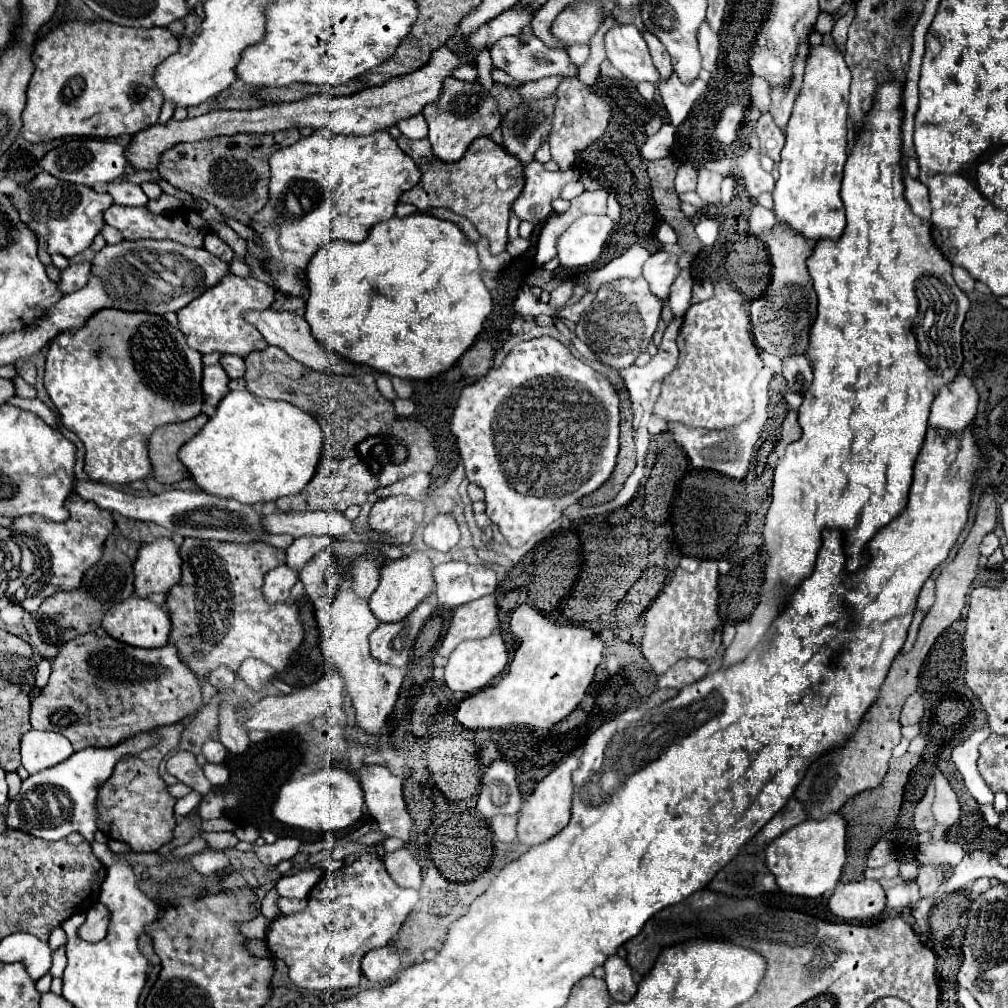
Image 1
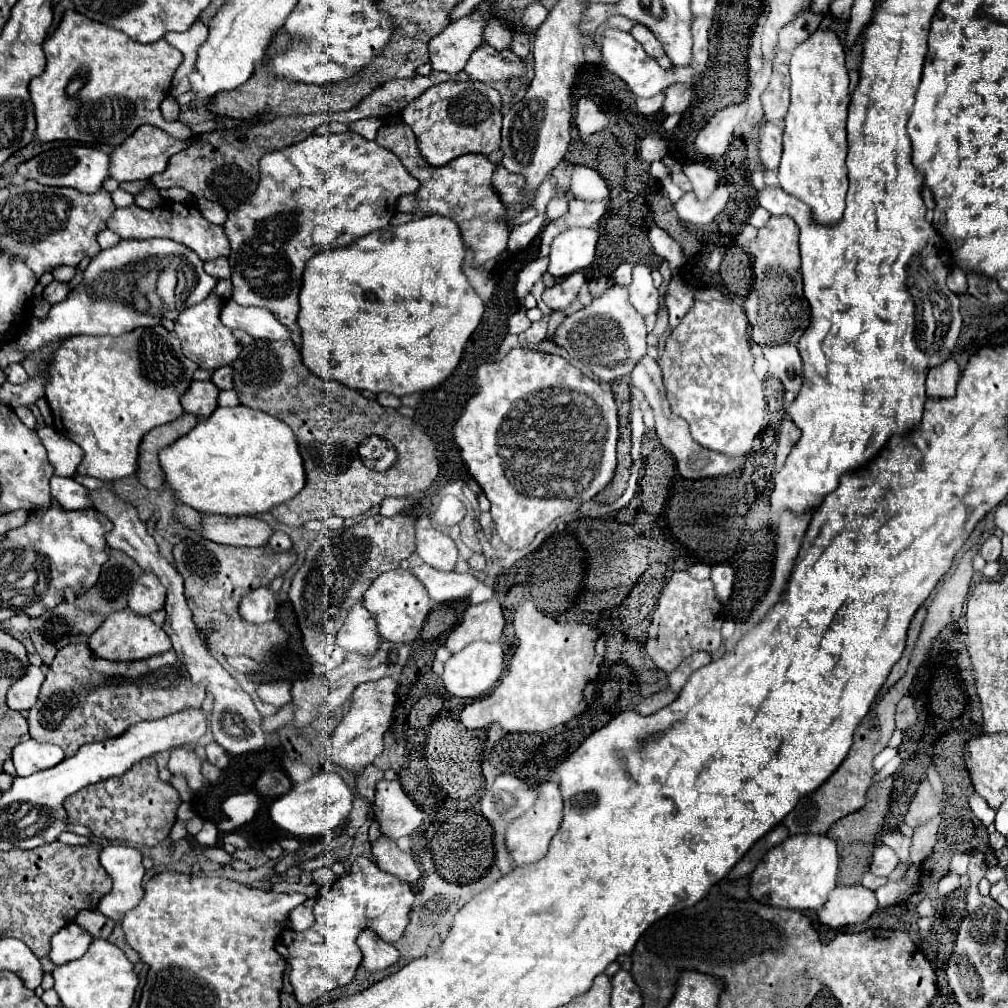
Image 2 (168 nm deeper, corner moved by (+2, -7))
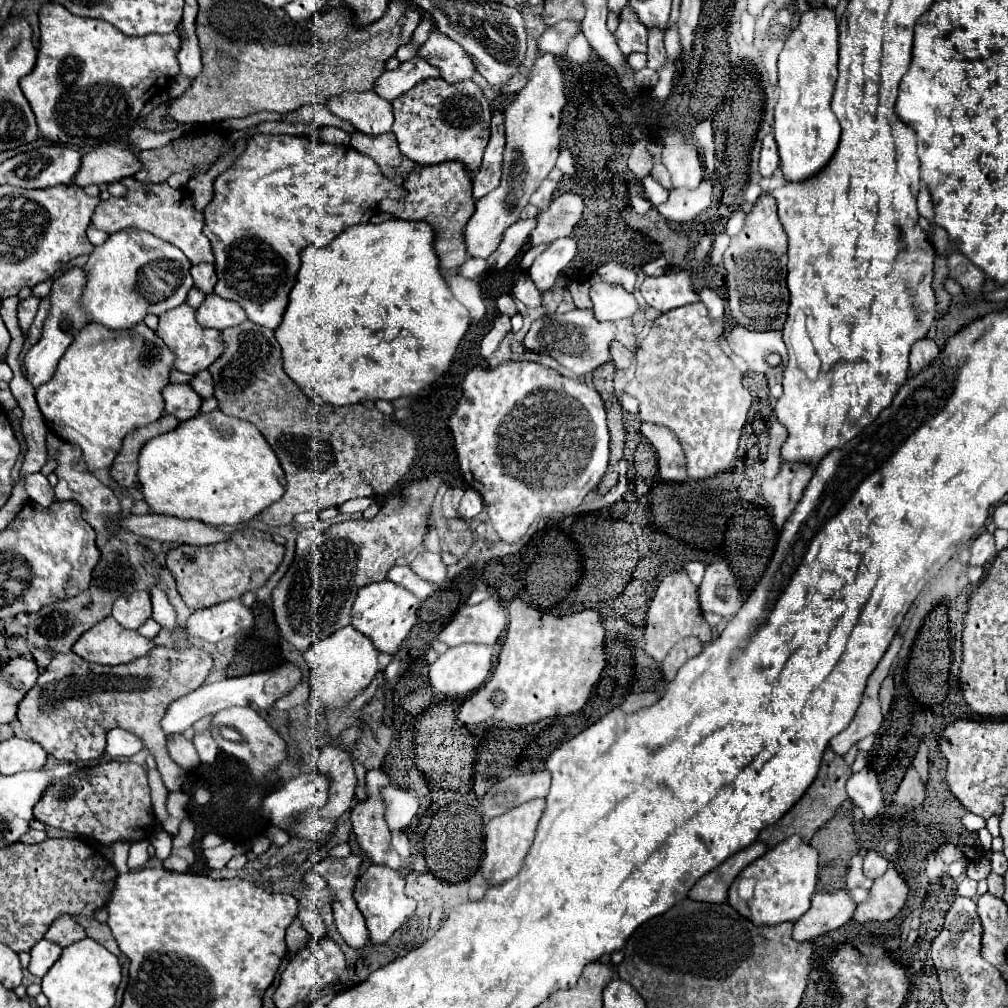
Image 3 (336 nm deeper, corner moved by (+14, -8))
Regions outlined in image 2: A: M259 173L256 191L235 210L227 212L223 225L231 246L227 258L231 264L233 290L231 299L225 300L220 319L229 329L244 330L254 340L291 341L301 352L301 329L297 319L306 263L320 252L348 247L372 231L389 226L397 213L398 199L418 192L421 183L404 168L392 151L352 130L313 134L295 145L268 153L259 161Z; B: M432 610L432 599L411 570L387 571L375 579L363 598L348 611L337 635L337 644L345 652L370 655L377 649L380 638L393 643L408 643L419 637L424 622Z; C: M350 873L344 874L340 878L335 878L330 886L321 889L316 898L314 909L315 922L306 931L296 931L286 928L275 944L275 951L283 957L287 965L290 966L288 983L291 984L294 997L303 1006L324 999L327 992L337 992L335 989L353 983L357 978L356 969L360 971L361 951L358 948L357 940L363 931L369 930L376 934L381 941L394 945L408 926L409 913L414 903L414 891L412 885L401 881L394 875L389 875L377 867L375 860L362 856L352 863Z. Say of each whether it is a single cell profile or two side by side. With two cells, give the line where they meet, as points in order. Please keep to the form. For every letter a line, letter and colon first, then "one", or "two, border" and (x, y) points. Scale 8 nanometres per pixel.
A: two, border (231, 299), (245, 306), (259, 306), (269, 310), (291, 332), (291, 340)
B: two, border (363, 598), (365, 608), (375, 622), (377, 633), (381, 637)
C: one

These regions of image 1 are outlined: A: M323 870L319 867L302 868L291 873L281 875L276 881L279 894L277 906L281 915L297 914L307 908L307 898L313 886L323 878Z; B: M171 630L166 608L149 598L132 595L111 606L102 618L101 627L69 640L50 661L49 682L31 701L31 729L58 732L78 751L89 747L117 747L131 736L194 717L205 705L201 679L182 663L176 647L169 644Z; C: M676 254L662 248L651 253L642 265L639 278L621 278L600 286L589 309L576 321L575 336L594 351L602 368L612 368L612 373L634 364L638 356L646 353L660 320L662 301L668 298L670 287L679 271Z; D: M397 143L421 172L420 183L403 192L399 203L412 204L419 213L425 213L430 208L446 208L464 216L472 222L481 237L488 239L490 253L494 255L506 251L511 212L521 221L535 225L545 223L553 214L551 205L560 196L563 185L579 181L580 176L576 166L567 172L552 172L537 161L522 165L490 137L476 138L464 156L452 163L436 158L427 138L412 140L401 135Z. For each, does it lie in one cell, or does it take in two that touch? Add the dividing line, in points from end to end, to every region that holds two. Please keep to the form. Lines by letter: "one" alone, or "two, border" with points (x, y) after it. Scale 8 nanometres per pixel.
A: two, border (280, 897), (293, 897), (306, 899)
B: two, border (100, 627), (115, 639), (124, 641), (129, 645), (151, 648), (168, 643)
C: two, border (643, 276), (648, 288), (662, 300)
D: two, border (523, 165), (523, 185), (511, 203), (510, 209), (512, 211)

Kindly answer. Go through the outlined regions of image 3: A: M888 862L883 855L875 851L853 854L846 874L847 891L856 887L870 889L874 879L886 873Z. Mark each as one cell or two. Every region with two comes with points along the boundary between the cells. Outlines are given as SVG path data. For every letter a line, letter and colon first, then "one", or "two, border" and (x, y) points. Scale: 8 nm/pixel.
A: two, border (863, 854), (862, 871), (873, 880)

